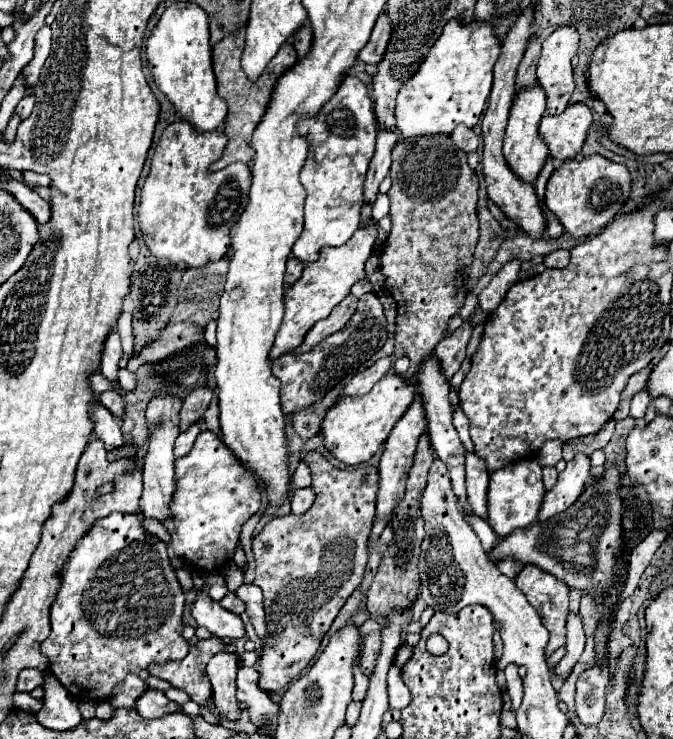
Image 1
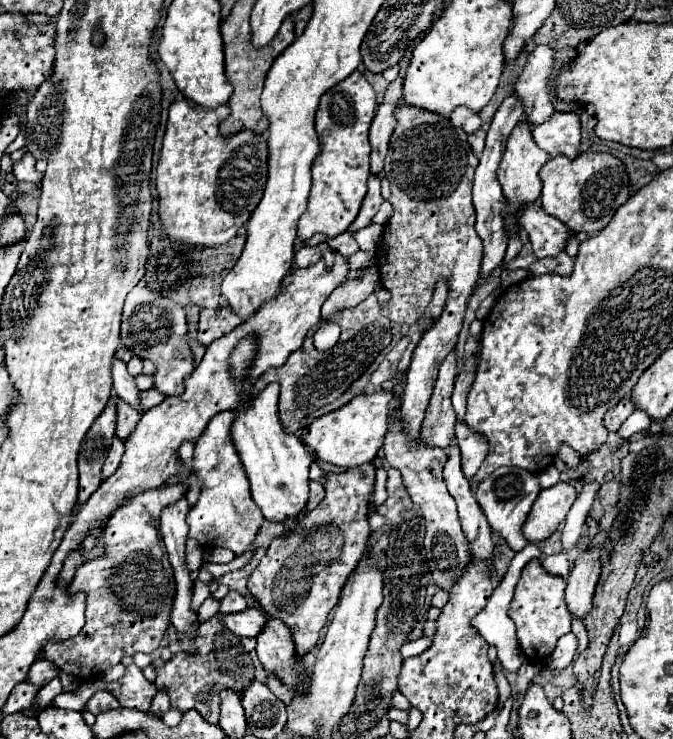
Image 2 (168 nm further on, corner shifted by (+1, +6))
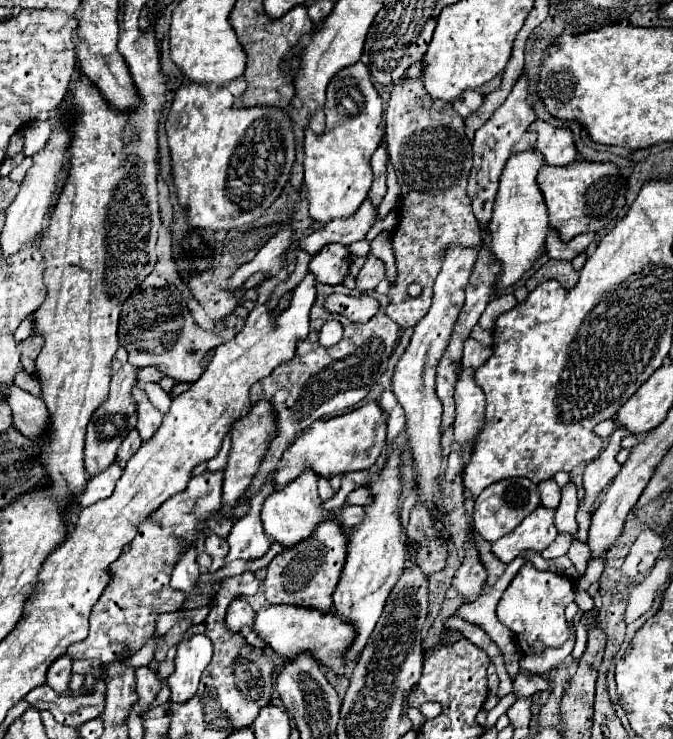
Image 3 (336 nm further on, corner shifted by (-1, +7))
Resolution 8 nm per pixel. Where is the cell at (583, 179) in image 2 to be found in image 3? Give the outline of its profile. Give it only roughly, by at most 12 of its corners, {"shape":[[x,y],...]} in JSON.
{"shape":[[613,163],[543,165],[537,185],[563,241],[605,229],[625,205]]}

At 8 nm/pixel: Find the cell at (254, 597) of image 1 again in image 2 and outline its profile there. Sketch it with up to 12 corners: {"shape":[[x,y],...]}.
{"shape":[[269,618],[257,656],[293,690],[309,678],[295,662],[291,632]]}

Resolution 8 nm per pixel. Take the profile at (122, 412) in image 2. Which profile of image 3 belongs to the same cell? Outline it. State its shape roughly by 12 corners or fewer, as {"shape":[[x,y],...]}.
{"shape":[[137,431],[123,439],[117,463],[125,469],[133,453],[137,453],[141,447],[141,437]]}

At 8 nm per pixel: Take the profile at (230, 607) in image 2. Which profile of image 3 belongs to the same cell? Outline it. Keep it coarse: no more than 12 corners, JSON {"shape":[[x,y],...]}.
{"shape":[[245,599],[229,605],[225,625],[233,633],[251,629],[255,611]]}

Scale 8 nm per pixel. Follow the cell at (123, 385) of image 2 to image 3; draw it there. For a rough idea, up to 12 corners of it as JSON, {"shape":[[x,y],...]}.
{"shape":[[137,387],[137,431],[149,441],[163,415]]}

